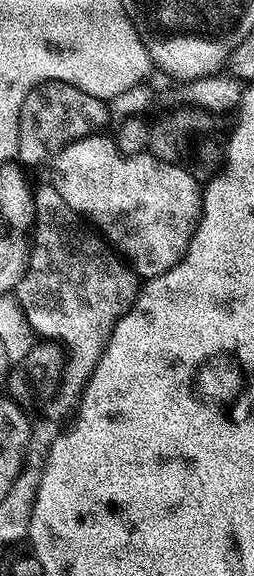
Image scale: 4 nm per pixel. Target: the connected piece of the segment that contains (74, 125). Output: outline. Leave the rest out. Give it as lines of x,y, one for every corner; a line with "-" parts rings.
42,83
25,97
19,118
18,162
24,168
43,167
50,164
73,141
98,135
113,116
108,104
68,83

